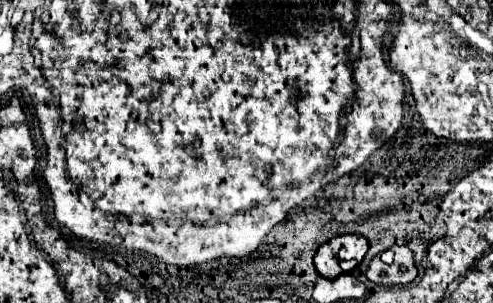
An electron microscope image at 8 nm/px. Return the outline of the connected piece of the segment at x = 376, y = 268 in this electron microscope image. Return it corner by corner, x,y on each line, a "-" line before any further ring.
394,247
394,263
386,265
380,255
376,255
366,271
366,277
382,287
396,287
396,285
406,285
416,279
416,265
414,265
414,255
408,247

